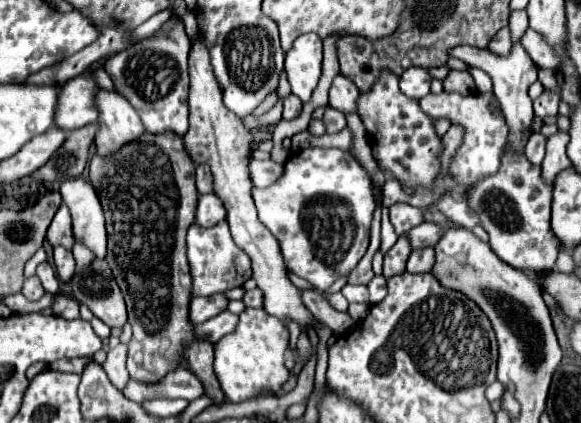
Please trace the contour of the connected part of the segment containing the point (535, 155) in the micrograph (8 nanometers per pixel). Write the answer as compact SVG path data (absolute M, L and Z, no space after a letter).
M533 133L525 147L525 155L533 165L541 165L545 157L545 137L541 133Z

